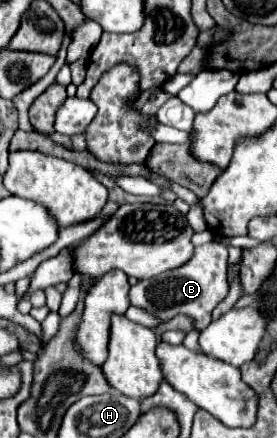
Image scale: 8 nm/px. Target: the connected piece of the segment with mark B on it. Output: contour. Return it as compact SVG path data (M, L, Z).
M206 243L194 249L194 255L180 269L166 271L158 277L138 281L130 289L130 303L140 307L160 319L162 323L170 321L176 315L188 315L196 331L202 331L212 321L212 309L228 295L228 249L222 243Z

